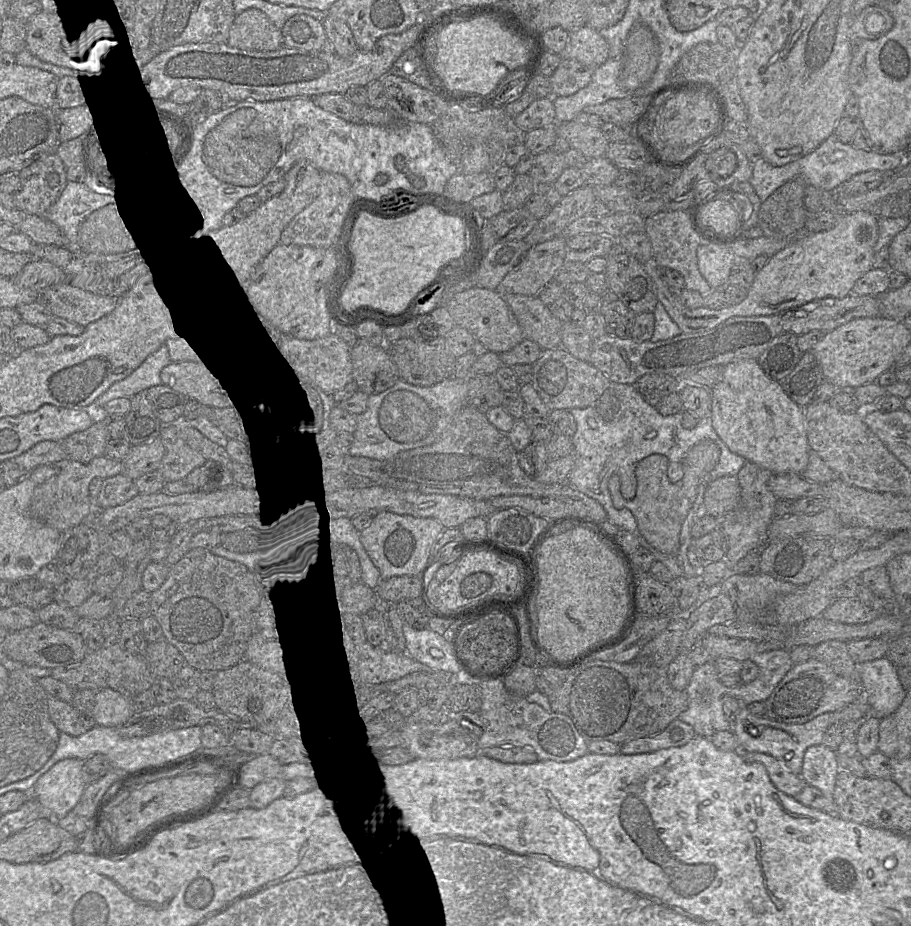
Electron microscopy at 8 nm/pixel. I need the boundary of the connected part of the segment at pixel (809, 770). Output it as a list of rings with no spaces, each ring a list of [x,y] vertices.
[[[820,744],[807,748],[803,757],[801,777],[805,784],[832,796],[840,770],[836,751]]]

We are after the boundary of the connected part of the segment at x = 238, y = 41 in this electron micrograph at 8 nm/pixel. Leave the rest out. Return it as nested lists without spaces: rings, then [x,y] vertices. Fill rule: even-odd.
[[[246,10],[234,18],[225,44],[245,51],[274,51],[280,48],[280,31],[260,11]]]

